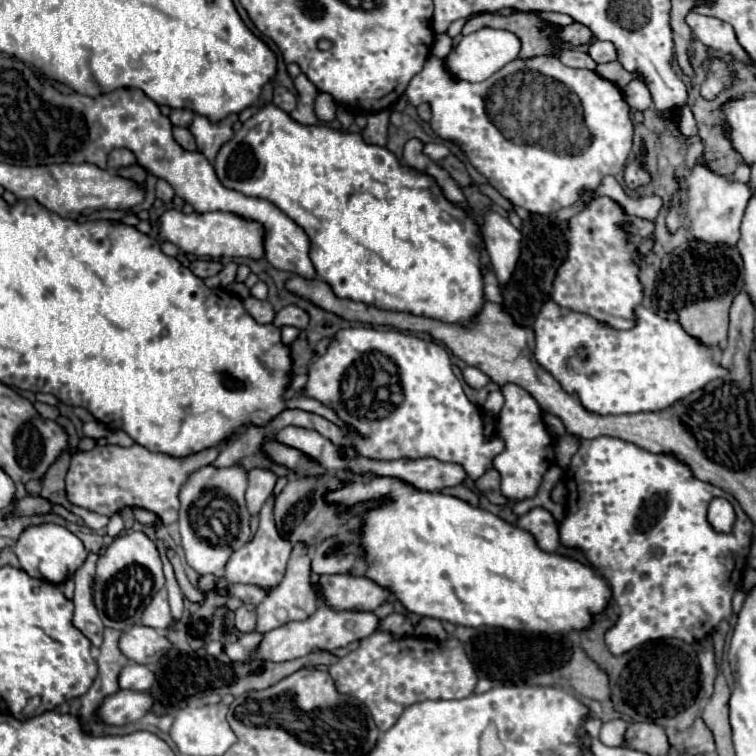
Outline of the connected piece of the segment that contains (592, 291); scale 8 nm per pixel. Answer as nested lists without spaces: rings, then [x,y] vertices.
[[[582,191],[584,207],[568,221],[566,227],[566,261],[558,267],[558,277],[554,279],[552,299],[570,311],[582,311],[598,321],[610,323],[616,329],[632,329],[636,325],[634,307],[642,301],[642,283],[640,283],[640,267],[638,261],[650,251],[650,241],[654,241],[654,223],[648,219],[640,219],[636,215],[628,215],[614,199],[610,197],[594,197],[592,191]]]

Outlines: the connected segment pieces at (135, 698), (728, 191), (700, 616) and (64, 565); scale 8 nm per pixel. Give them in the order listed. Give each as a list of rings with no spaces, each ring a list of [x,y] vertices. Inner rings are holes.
[[[120,689],[118,693],[104,699],[98,709],[98,717],[110,725],[126,725],[148,715],[150,705],[154,705],[154,697],[150,697],[150,691],[140,693]]]
[[[694,167],[692,171],[686,173],[686,189],[680,199],[676,199],[670,207],[666,225],[668,229],[676,229],[678,225],[684,225],[690,229],[692,237],[698,241],[708,241],[708,243],[728,243],[736,245],[740,237],[740,223],[744,209],[750,201],[752,193],[744,183],[734,183],[730,177],[718,177],[706,167]],[[682,209],[688,211],[688,219],[682,215]]]
[[[596,437],[594,441],[582,441],[578,443],[578,451],[574,453],[572,457],[572,463],[570,463],[570,471],[566,473],[566,479],[564,479],[564,485],[568,489],[568,503],[566,505],[566,517],[564,521],[560,523],[560,539],[562,539],[562,545],[566,547],[580,547],[586,555],[586,559],[610,581],[612,585],[612,591],[614,591],[614,599],[616,599],[616,605],[620,607],[620,617],[616,621],[616,625],[606,633],[606,645],[610,649],[610,653],[626,653],[650,639],[664,639],[664,637],[676,637],[676,639],[682,639],[686,643],[698,643],[702,641],[722,619],[730,619],[732,615],[732,595],[734,591],[740,587],[740,579],[742,579],[742,573],[746,569],[746,555],[750,551],[750,543],[752,543],[752,531],[754,531],[754,525],[752,521],[748,519],[748,515],[742,511],[740,503],[728,495],[726,491],[710,485],[710,483],[704,483],[704,481],[698,481],[690,469],[680,463],[678,459],[670,457],[670,455],[654,455],[654,453],[646,453],[646,449],[640,449],[636,445],[630,445],[622,439],[616,439],[616,437]],[[714,497],[724,497],[728,499],[732,505],[734,505],[734,511],[736,511],[736,523],[732,527],[730,533],[718,533],[714,531],[714,527],[708,523],[706,519],[706,509],[708,509],[708,503],[714,499]]]
[[[42,523],[42,525],[30,525],[22,531],[16,543],[16,555],[18,555],[20,567],[30,577],[46,579],[50,583],[64,583],[64,579],[70,577],[84,563],[88,551],[82,545],[82,541],[66,527],[60,527],[54,523]]]

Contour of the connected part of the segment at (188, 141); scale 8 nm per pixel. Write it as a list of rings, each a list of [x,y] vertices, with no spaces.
[[[174,127],[174,139],[188,151],[194,151],[196,149],[196,141],[194,141],[194,135],[188,131],[188,129],[182,129],[182,127]]]

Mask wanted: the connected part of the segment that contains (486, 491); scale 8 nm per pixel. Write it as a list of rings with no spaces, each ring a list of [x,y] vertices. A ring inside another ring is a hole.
[[[492,467],[486,469],[486,473],[484,473],[478,481],[474,481],[474,485],[476,485],[476,489],[478,489],[490,503],[496,503],[496,505],[508,503],[508,499],[502,497],[502,493],[500,493],[500,475],[498,475],[496,469],[492,469]]]

